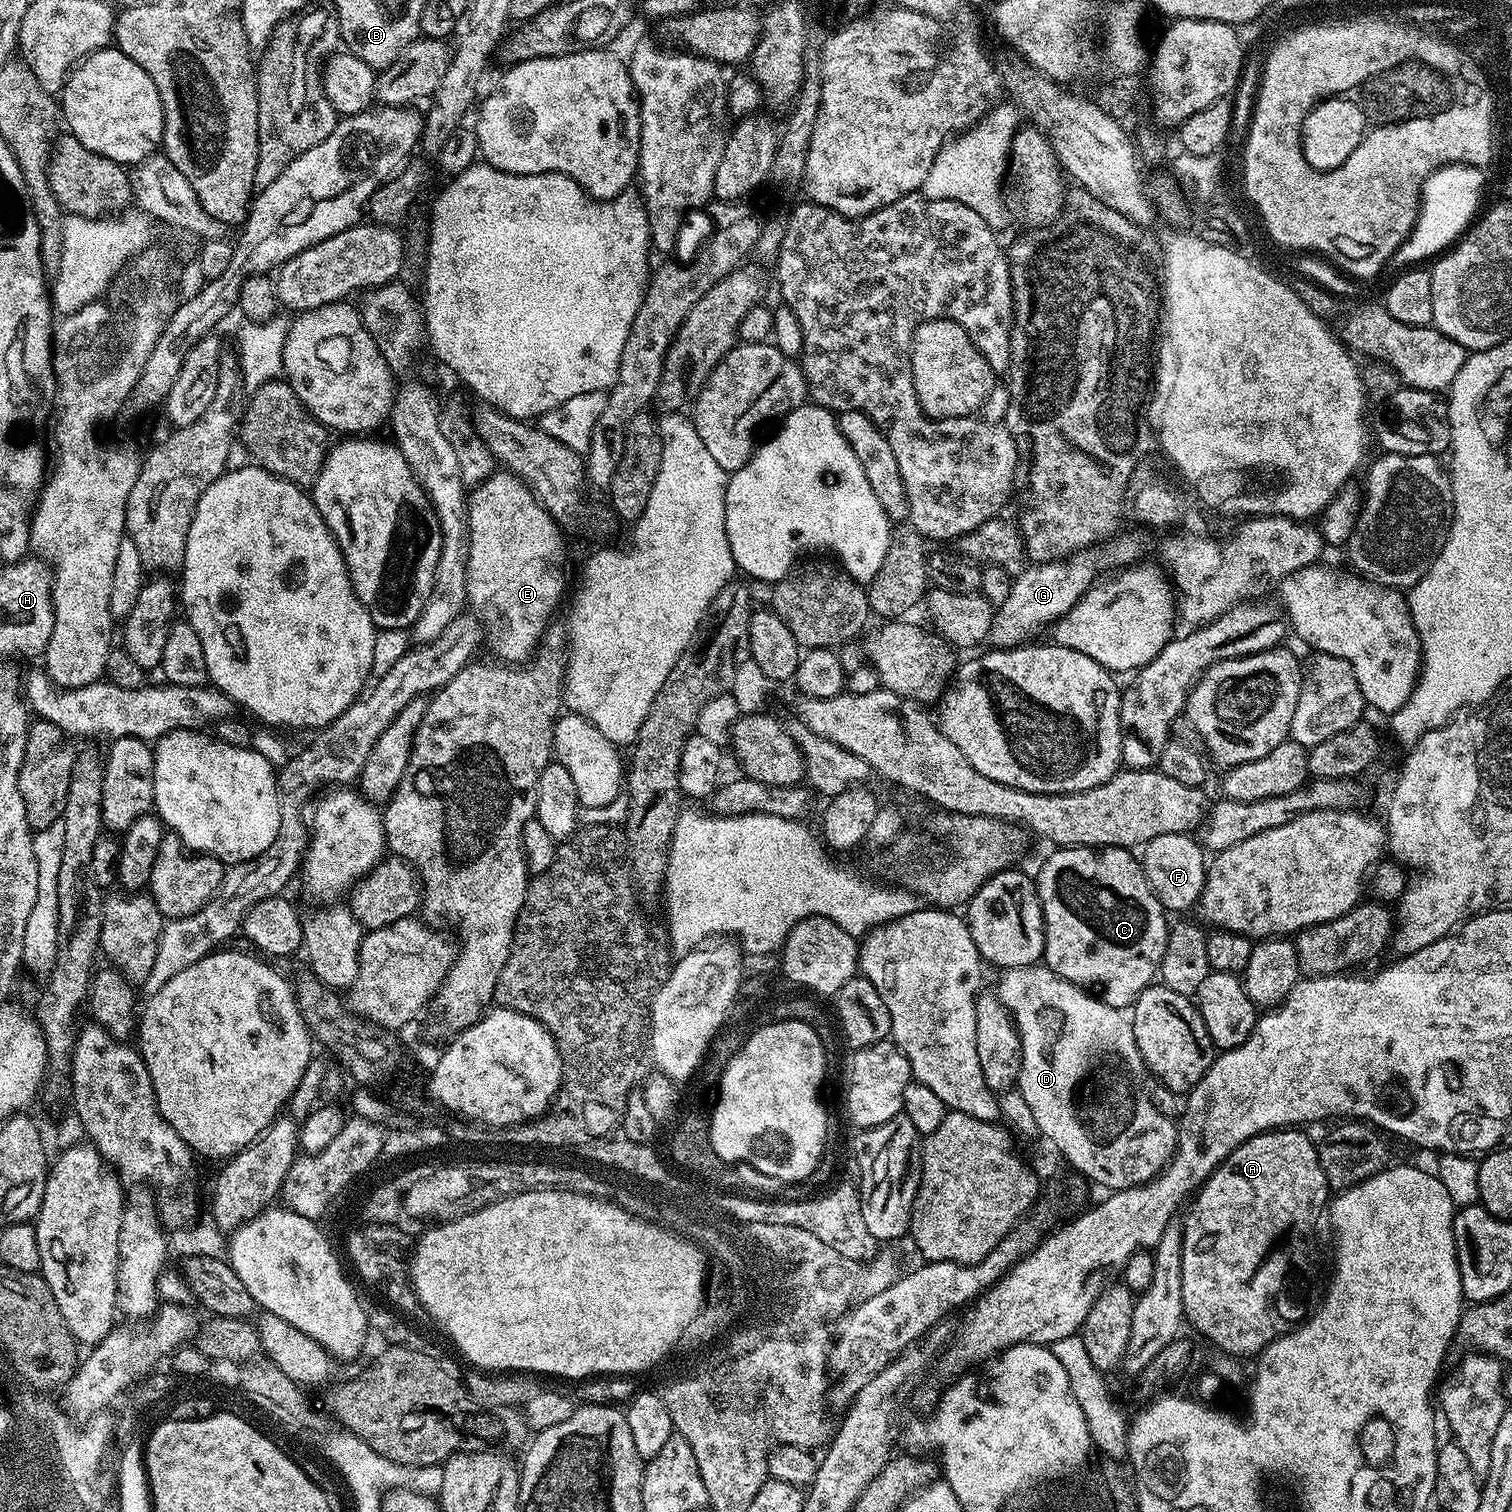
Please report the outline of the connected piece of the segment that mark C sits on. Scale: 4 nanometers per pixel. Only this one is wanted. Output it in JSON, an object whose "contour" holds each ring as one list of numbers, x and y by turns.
{"contour":[[1060,846,1055,851,1056,853,1041,866,1040,877,1037,875,1034,880,1036,893,1040,896,1040,909,1044,911,1043,963,1062,979,1068,980,1072,984,1079,984,1085,990,1095,990,1098,993,1099,999,1105,1000,1111,1008,1131,1009,1132,1005,1136,1003,1136,999,1142,994,1142,990,1149,988,1153,981,1157,979,1158,969,1168,945,1168,933,1170,931,1170,925,1168,925,1167,920,1169,917,1166,915,1166,910,1158,902,1156,895,1152,893,1148,879,1144,877,1141,861,1137,857,1135,860,1132,857,1135,855,1129,849,1101,848,1097,851,1094,848,1066,848]]}

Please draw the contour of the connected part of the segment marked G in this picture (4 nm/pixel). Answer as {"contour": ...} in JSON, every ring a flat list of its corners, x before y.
{"contour":[[1121,531,1110,541,1108,546,1093,546,1082,552,1075,552,1066,560,1055,560,1045,564,1032,564,1025,567,1012,581,1012,589,1006,602,996,608,996,617,990,626,988,640,993,649,1018,648,1027,645,1044,627,1055,625,1085,596,1097,583,1104,564,1113,560,1119,566,1132,566,1141,559,1144,552,1144,540,1136,532]]}

